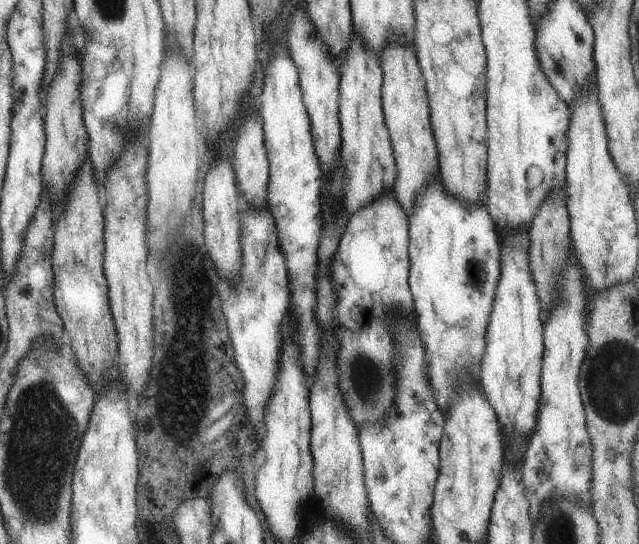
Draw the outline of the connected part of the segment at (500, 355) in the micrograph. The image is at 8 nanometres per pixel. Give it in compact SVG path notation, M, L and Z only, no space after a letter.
M497 229L499 239L499 281L484 331L484 352L480 361L480 391L491 404L500 425L504 459L515 464L524 454L536 424L540 398L540 365L543 353L540 303L528 266L527 232Z

